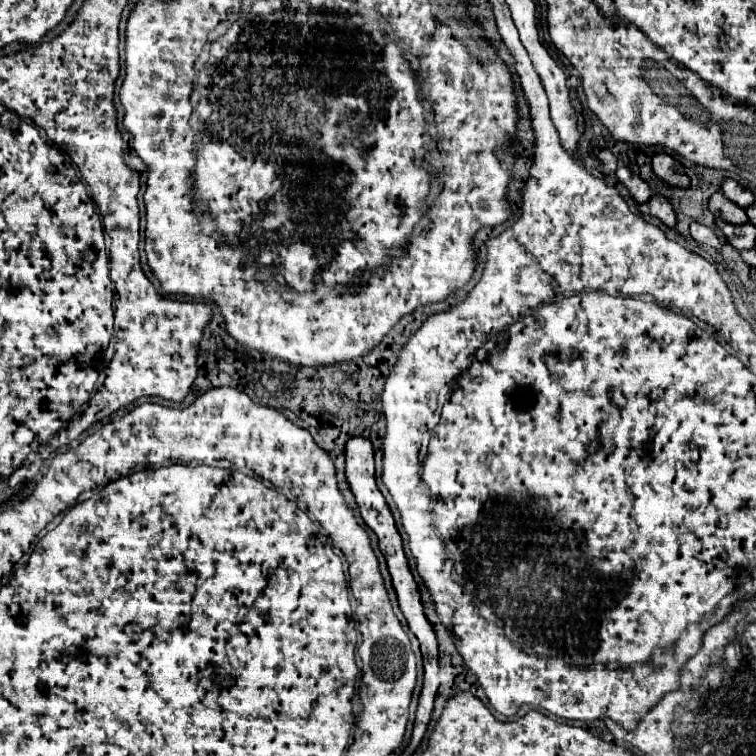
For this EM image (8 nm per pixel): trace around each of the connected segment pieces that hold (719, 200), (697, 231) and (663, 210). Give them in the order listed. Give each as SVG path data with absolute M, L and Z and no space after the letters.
M717 192L717 194L713 194L713 196L709 198L709 210L711 210L717 218L723 218L725 222L735 224L735 226L745 224L745 220L749 220L747 214L745 214L745 210L743 210L741 206L737 206L735 202L729 202L721 192Z
M697 222L691 224L691 238L697 240L699 244L707 244L707 246L713 246L713 248L721 248L721 242L715 236L715 232L711 228L703 226L703 224L697 224Z
M653 194L651 200L647 202L647 206L649 206L649 214L653 214L655 218L659 218L669 228L675 226L675 212L673 212L671 204L661 194Z

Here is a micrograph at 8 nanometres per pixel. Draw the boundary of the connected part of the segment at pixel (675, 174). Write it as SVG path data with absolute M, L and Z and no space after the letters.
M663 152L653 154L653 172L665 182L669 182L671 186L677 186L677 188L689 186L689 176L685 174L683 166L669 154L663 154Z

